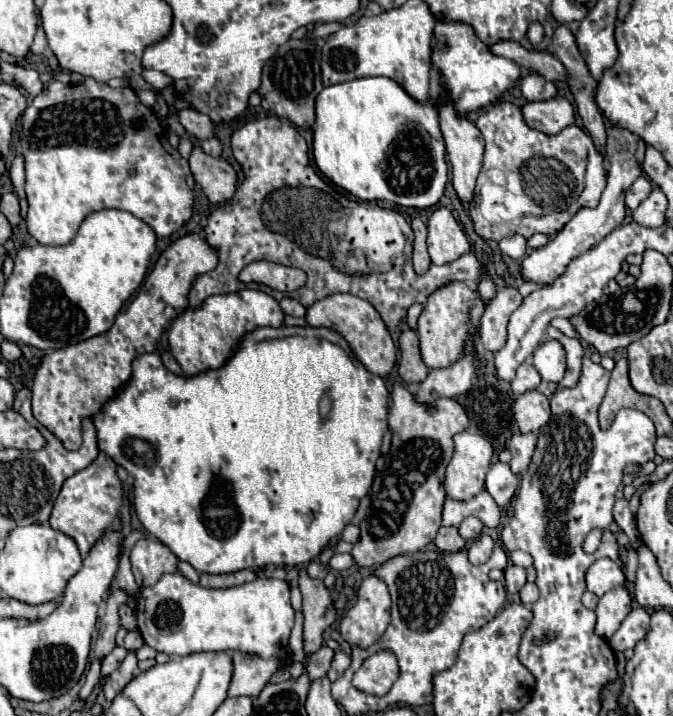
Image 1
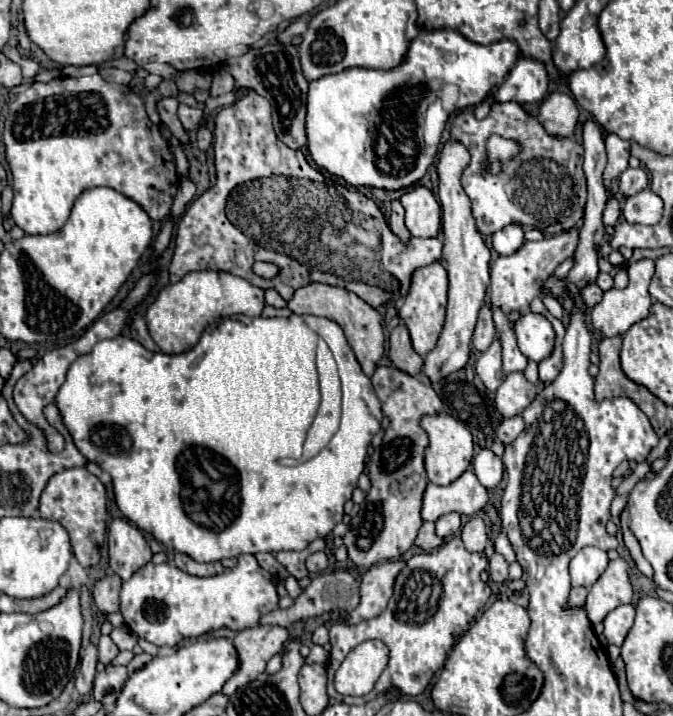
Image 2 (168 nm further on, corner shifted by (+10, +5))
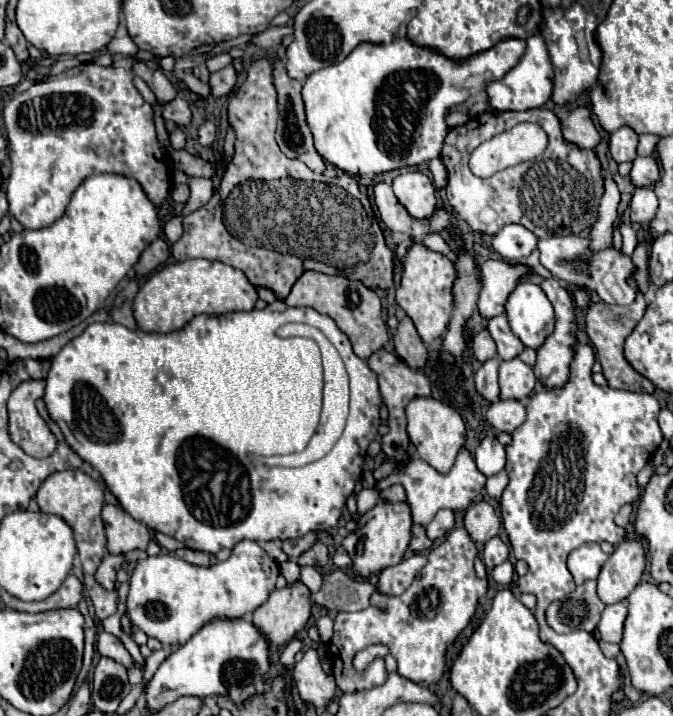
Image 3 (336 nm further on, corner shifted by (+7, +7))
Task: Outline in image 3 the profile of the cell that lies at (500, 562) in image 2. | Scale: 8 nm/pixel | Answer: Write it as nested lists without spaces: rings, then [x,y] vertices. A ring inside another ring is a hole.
[[[499,536],[491,538],[491,540],[485,544],[483,552],[481,552],[481,560],[483,560],[483,564],[487,566],[487,570],[495,568],[497,564],[505,562],[507,558],[509,558],[509,548],[505,546],[505,542],[503,542]]]

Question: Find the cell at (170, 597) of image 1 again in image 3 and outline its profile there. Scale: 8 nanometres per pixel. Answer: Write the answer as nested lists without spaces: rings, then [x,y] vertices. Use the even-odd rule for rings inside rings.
[[[253,540],[237,542],[227,560],[217,562],[209,568],[189,564],[175,554],[147,556],[137,562],[137,566],[131,574],[131,588],[127,594],[127,614],[135,626],[139,626],[147,636],[157,638],[163,646],[183,644],[205,622],[209,622],[213,618],[221,618],[221,616],[243,618],[245,614],[253,612],[257,606],[261,606],[267,600],[269,592],[275,588],[277,576],[279,576],[279,564]]]

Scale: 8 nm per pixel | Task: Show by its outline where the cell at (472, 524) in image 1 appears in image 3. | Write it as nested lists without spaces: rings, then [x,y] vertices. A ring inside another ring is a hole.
[[[447,508],[445,510],[439,510],[435,514],[435,518],[425,526],[429,540],[443,540],[445,534],[453,528],[453,524],[455,524],[453,510],[447,510]]]

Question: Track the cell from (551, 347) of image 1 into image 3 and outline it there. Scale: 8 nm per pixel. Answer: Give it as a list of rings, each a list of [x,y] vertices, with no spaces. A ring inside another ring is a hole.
[[[521,280],[505,302],[505,316],[513,334],[529,348],[539,348],[553,332],[553,306],[539,284]]]

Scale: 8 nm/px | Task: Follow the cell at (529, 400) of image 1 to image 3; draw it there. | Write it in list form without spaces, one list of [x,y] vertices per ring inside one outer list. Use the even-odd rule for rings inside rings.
[[[501,360],[499,364],[499,386],[501,386],[501,400],[525,400],[535,386],[533,368],[527,366],[523,360]]]

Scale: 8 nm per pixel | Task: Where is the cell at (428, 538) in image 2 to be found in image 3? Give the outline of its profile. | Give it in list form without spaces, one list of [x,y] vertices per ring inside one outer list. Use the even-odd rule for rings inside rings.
[[[415,524],[415,526],[411,528],[411,544],[409,544],[409,548],[411,548],[413,552],[427,552],[431,546],[433,546],[433,542],[427,538],[425,528],[419,526],[419,524]]]

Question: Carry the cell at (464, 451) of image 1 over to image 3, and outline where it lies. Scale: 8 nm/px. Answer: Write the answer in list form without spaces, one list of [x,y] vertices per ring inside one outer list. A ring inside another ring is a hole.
[[[417,398],[411,400],[405,408],[407,414],[407,434],[409,440],[415,444],[421,460],[425,460],[429,466],[439,470],[441,474],[449,472],[449,468],[455,464],[455,458],[459,450],[465,446],[465,424],[459,412],[441,400],[435,398]]]

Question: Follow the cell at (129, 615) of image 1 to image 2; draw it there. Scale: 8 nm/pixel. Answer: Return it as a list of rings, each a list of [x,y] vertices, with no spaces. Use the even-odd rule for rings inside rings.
[[[106,574],[94,586],[94,602],[102,614],[118,612],[118,594],[122,580],[116,574]]]

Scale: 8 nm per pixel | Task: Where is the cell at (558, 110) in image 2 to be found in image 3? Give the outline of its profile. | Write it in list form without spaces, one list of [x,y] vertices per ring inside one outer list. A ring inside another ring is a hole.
[[[575,108],[571,110],[563,120],[561,120],[561,126],[563,126],[563,136],[567,142],[571,144],[577,144],[579,148],[589,148],[593,150],[601,136],[591,120],[591,112],[587,108]]]

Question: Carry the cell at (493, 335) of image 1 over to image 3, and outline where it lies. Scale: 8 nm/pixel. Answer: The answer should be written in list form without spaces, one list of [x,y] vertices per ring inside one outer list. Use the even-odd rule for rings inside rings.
[[[481,330],[471,338],[471,350],[479,362],[485,362],[485,360],[491,360],[497,356],[497,346],[487,330]]]

